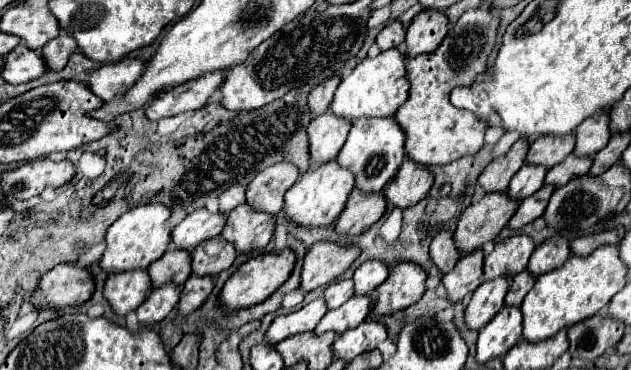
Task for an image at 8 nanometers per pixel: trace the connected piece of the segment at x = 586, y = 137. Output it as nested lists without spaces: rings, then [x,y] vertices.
[[[599,113],[599,117],[591,117],[591,121],[583,121],[579,129],[575,129],[575,149],[577,157],[593,157],[599,149],[603,149],[609,141],[609,113]]]

